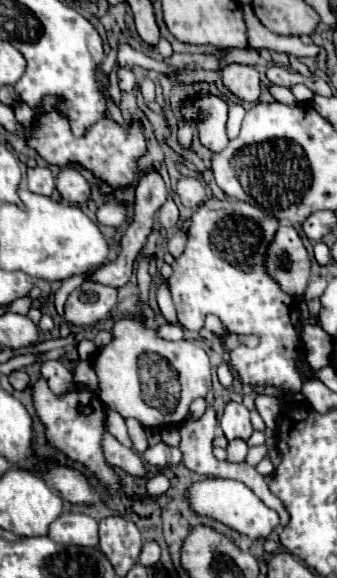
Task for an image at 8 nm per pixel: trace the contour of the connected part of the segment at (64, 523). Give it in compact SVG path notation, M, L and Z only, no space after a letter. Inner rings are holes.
M66 512L50 524L48 538L60 544L98 546L98 522L86 514Z

